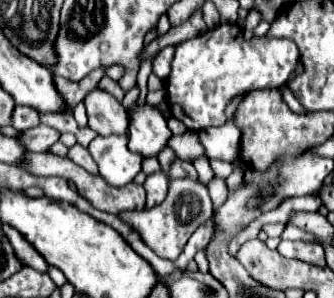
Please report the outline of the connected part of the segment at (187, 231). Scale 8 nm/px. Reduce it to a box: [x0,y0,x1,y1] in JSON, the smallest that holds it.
[119,179,213,259]

